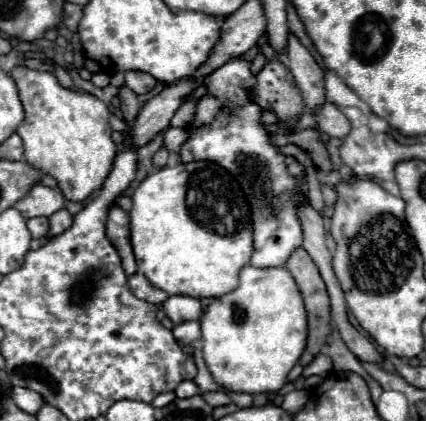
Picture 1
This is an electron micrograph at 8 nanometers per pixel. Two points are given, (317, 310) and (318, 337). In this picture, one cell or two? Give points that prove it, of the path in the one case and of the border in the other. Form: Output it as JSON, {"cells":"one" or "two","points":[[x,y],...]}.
{"cells":"one","points":[[322,322]]}

